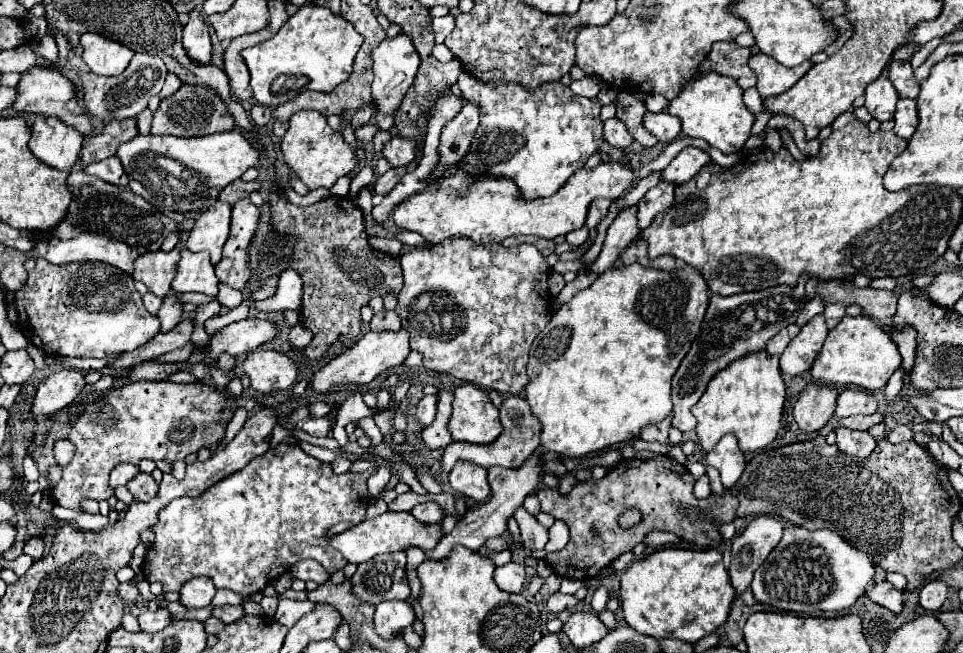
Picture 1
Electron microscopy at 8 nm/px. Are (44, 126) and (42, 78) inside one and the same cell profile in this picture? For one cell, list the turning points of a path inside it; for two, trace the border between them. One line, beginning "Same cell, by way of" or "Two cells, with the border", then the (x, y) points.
Two cells, with the border (37, 115), (58, 117), (67, 125), (77, 129), (84, 136)

